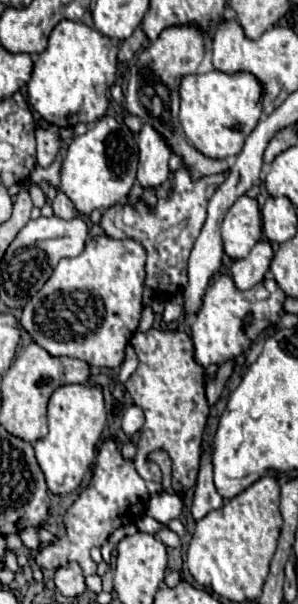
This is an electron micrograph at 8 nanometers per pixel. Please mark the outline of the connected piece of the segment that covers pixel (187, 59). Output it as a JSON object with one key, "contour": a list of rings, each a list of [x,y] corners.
{"contour":[[[184,24],[184,26],[174,26],[174,28],[164,28],[158,36],[158,40],[150,42],[146,46],[136,62],[130,66],[130,80],[128,88],[124,92],[124,106],[130,114],[138,116],[144,122],[150,122],[168,142],[170,150],[182,156],[182,166],[186,166],[192,174],[192,178],[224,172],[228,168],[226,160],[214,160],[198,152],[184,136],[180,120],[178,120],[178,86],[180,80],[186,74],[194,74],[196,68],[200,66],[206,48],[208,48],[208,32],[204,32],[198,26]]]}

